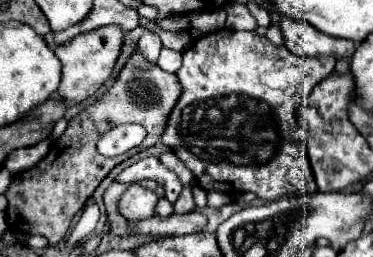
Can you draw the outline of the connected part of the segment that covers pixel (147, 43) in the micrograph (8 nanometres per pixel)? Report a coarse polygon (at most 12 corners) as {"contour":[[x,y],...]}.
{"contour":[[142,35],[140,55],[154,63],[162,49],[158,35]]}

